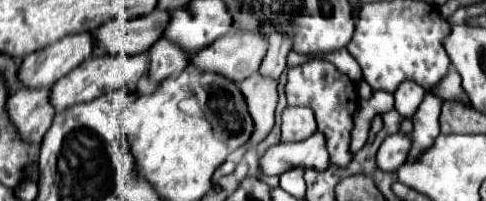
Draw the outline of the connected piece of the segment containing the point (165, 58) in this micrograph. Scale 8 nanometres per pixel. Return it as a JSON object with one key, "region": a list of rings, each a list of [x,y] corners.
{"region":[[[158,39],[148,51],[146,51],[150,65],[148,65],[148,73],[146,79],[152,85],[158,85],[160,81],[164,81],[170,75],[178,75],[180,71],[184,71],[190,63],[190,55],[180,51],[180,47],[176,47],[172,41],[168,39]]]}

